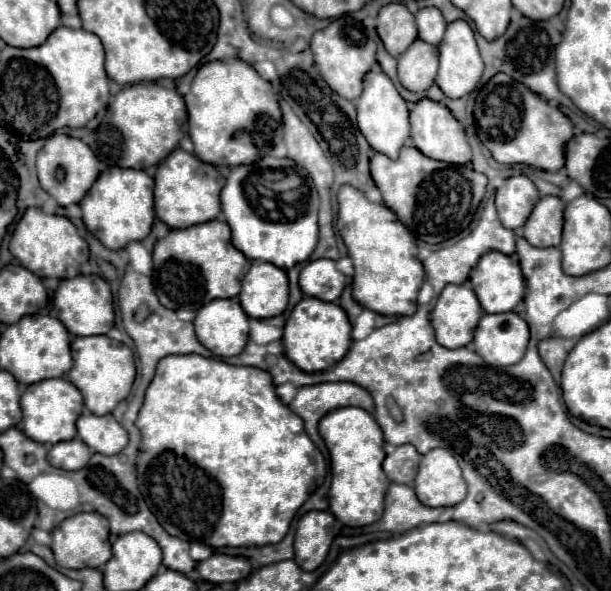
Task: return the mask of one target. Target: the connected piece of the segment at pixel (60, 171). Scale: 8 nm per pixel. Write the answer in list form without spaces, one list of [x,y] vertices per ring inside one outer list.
[[[52,134],[44,148],[38,152],[38,180],[40,186],[56,198],[56,202],[60,206],[68,206],[68,204],[76,204],[84,198],[86,190],[94,184],[96,176],[98,176],[98,158],[94,156],[94,152],[78,138],[66,136],[66,134]]]

